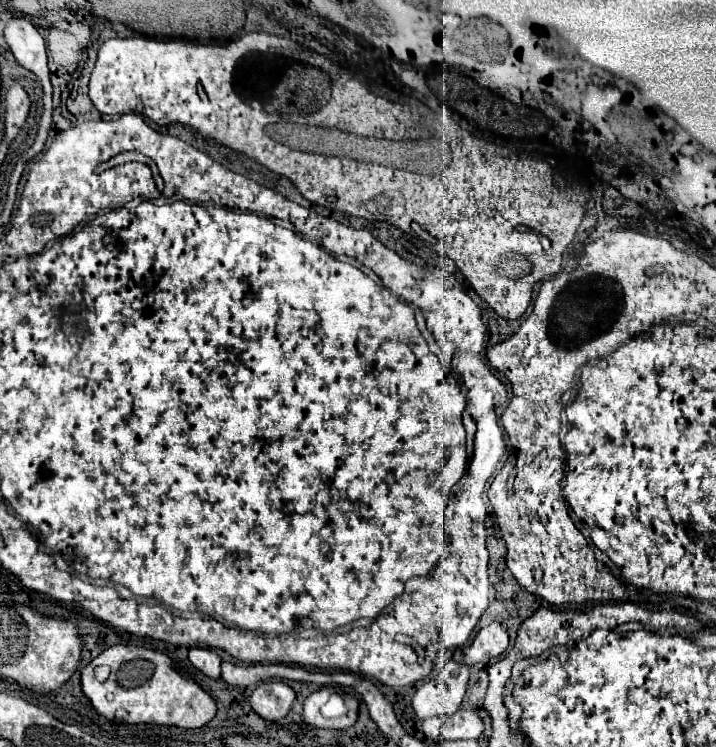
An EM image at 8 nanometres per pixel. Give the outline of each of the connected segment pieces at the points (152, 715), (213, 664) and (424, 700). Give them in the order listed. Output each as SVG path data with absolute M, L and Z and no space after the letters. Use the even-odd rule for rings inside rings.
M112 646L100 652L84 670L82 670L82 692L94 706L98 714L102 714L108 720L114 720L114 714L118 708L124 708L128 712L124 724L160 724L160 726L178 726L178 728L202 728L208 724L216 714L214 700L194 682L184 678L178 670L174 670L172 660L156 650L140 648L140 646ZM106 666L108 676L102 680L96 676L96 668Z
M192 648L190 650L190 662L196 670L200 670L202 674L206 674L212 680L220 678L220 656L210 650L210 648Z
M448 660L442 672L424 682L412 696L412 708L420 720L450 716L458 710L468 686L468 666Z

